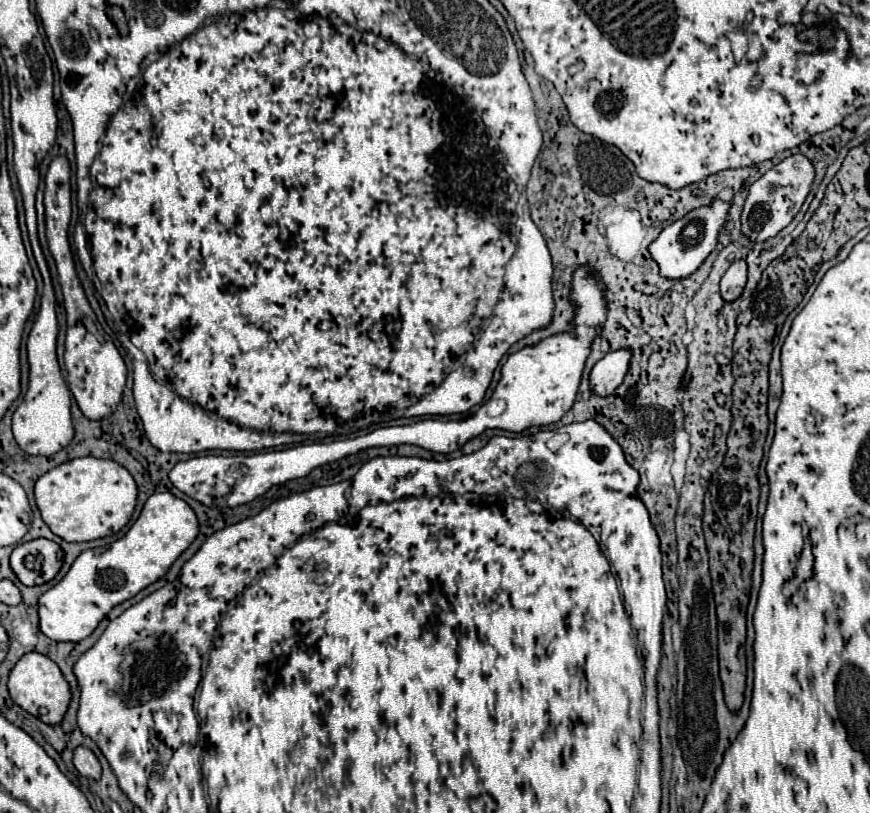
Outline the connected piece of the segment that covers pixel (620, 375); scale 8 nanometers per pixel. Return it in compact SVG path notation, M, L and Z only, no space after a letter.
M626 349L606 353L590 371L590 389L598 397L612 395L628 371L628 361L630 361L630 351Z

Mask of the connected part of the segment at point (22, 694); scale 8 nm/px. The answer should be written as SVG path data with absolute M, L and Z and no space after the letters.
M26 653L24 657L20 657L20 661L10 671L8 691L10 691L12 701L32 715L38 715L38 707L46 707L48 709L48 725L60 723L68 709L68 703L70 703L70 687L66 683L66 679L62 677L58 665L40 653Z

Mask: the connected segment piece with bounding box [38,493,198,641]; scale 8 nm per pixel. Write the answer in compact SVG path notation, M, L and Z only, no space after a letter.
M170 493L150 495L140 517L122 539L114 541L108 549L88 549L80 553L64 579L40 595L40 631L52 641L86 639L114 605L134 597L138 591L160 579L196 535L198 519L188 503Z

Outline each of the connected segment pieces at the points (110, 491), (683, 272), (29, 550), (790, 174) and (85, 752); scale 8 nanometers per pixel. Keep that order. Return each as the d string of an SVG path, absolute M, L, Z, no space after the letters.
M80 457L44 473L34 487L34 499L44 523L64 541L94 541L118 533L132 517L138 491L132 475L110 459Z
M716 199L712 207L700 207L690 213L686 213L682 219L676 223L664 227L664 231L654 239L648 247L650 257L656 261L660 267L660 275L666 279L686 279L690 277L710 255L710 251L718 243L718 231L724 225L724 217L728 211L728 203Z
M48 539L18 545L10 555L10 567L24 585L42 585L54 579L62 567L62 549Z
M798 153L790 155L784 161L780 161L776 167L772 167L768 173L764 173L756 183L752 183L746 205L742 211L742 231L752 241L766 241L774 235L778 235L800 211L804 199L810 193L814 181L814 165L812 161Z
M76 747L74 749L74 767L78 769L80 775L88 779L100 779L100 763L96 755L88 747Z

